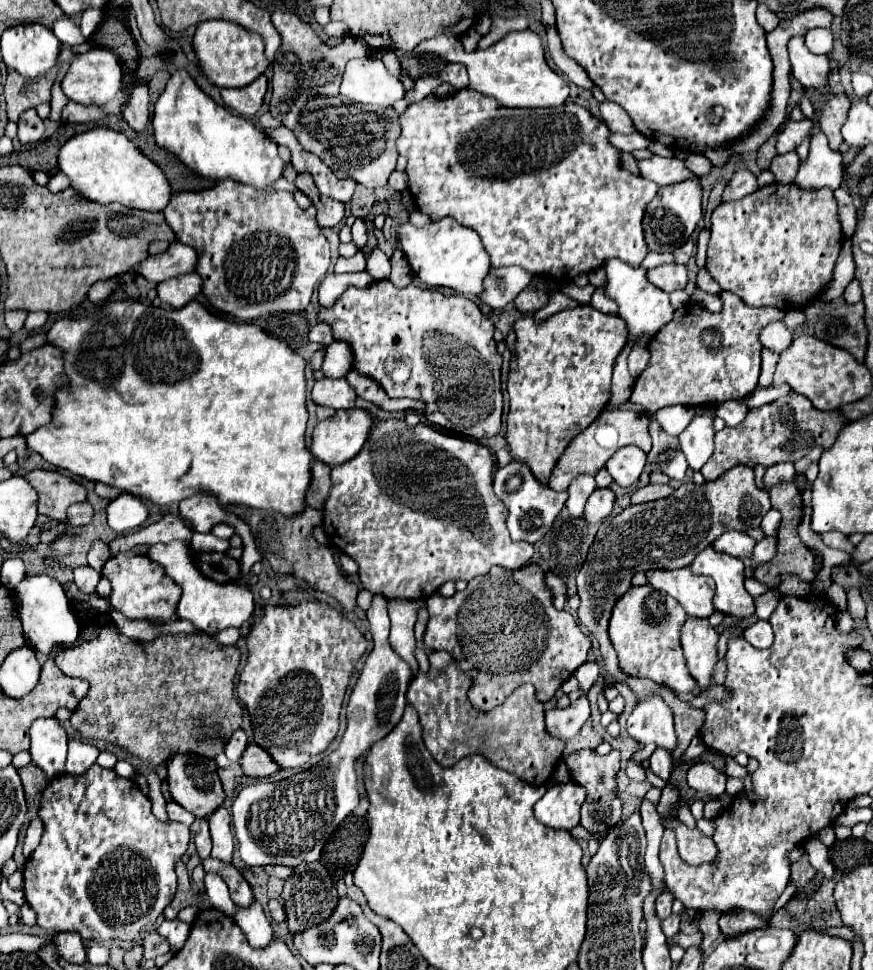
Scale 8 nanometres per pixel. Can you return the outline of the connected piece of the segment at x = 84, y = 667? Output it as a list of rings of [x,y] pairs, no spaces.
[[[106,623],[94,639],[60,649],[54,661],[66,675],[82,677],[90,683],[88,695],[72,711],[72,727],[86,739],[102,739],[118,745],[124,753],[150,767],[164,765],[172,755],[188,753],[216,759],[224,753],[224,745],[234,729],[242,725],[242,707],[234,697],[234,673],[240,663],[240,651],[236,647],[220,647],[212,637],[168,635],[150,643],[136,643],[124,637],[116,623]]]

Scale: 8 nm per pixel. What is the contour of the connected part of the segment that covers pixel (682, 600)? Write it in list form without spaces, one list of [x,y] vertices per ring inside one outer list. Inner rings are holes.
[[[652,569],[646,573],[652,587],[674,597],[690,617],[710,617],[714,613],[714,581],[710,577],[698,577],[684,569]]]

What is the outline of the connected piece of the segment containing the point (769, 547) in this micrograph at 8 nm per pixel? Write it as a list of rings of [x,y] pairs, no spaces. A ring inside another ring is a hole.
[[[764,537],[760,543],[754,547],[754,559],[762,565],[764,561],[772,561],[776,553],[776,537]]]

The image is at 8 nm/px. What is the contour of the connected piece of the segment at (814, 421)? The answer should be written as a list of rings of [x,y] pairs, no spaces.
[[[790,393],[778,401],[766,403],[758,409],[750,409],[746,419],[738,425],[738,427],[724,427],[722,431],[718,431],[714,435],[714,443],[716,449],[712,453],[712,457],[706,461],[702,473],[706,481],[714,481],[716,477],[720,477],[722,473],[726,473],[726,469],[732,469],[734,465],[776,465],[782,461],[790,461],[794,463],[796,459],[804,457],[812,447],[822,447],[822,449],[830,449],[830,445],[834,445],[838,433],[830,433],[830,427],[826,427],[826,419],[832,417],[834,419],[834,429],[840,431],[848,419],[836,409],[834,413],[824,413],[818,411],[808,397],[800,397],[800,393]]]

